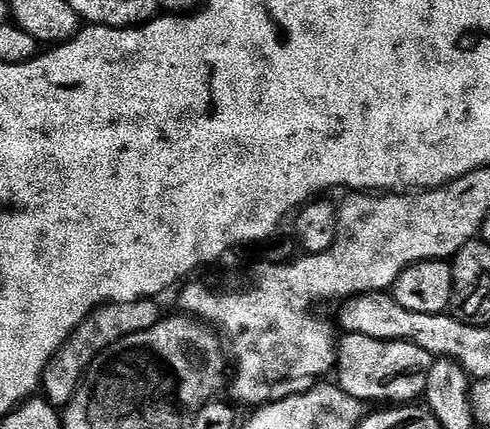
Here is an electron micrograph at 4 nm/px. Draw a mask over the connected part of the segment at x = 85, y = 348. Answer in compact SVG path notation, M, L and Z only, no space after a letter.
M139 300L136 302L112 302L99 306L72 332L68 339L55 354L50 357L46 371L42 374L41 389L46 389L45 401L55 408L64 408L74 399L83 374L90 366L92 359L102 350L107 350L124 336L132 336L136 332L144 332L152 328L160 320L159 303L154 300Z

